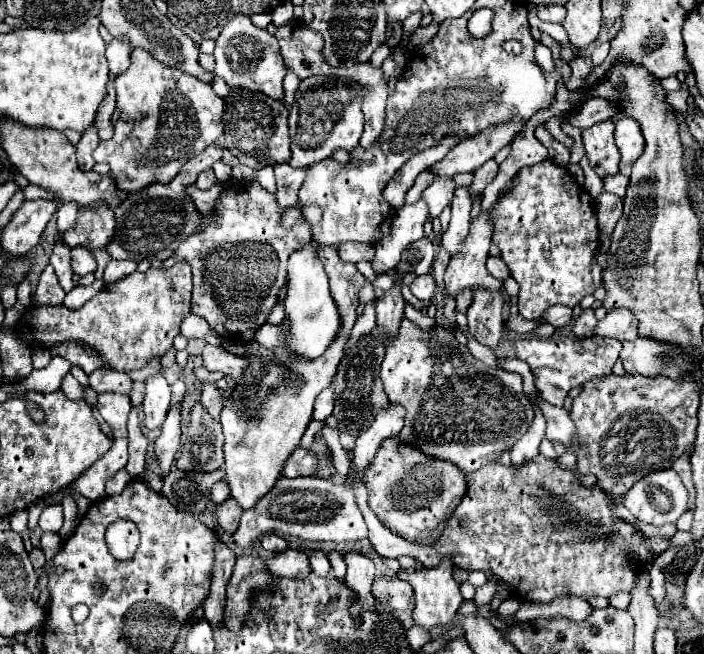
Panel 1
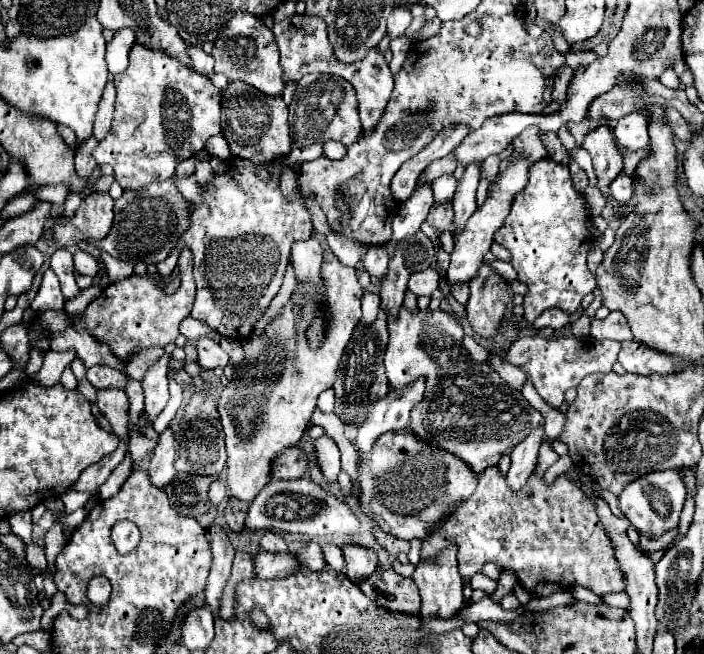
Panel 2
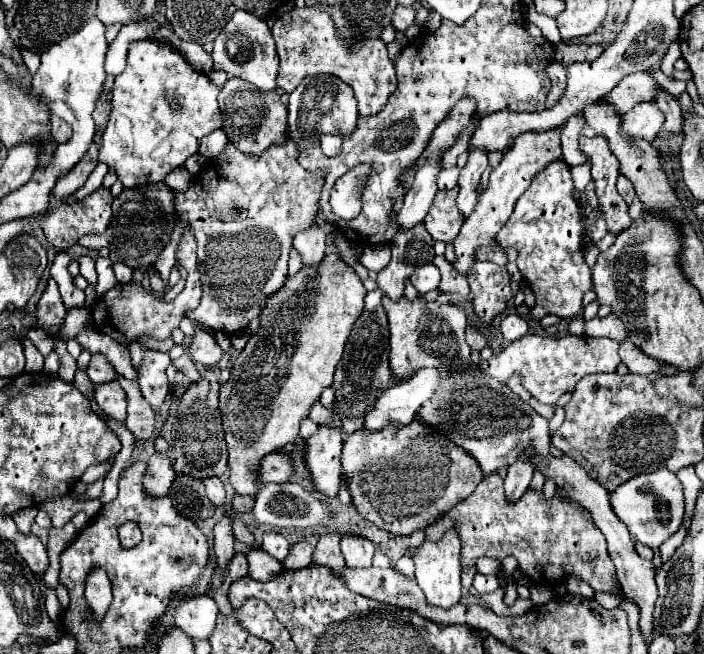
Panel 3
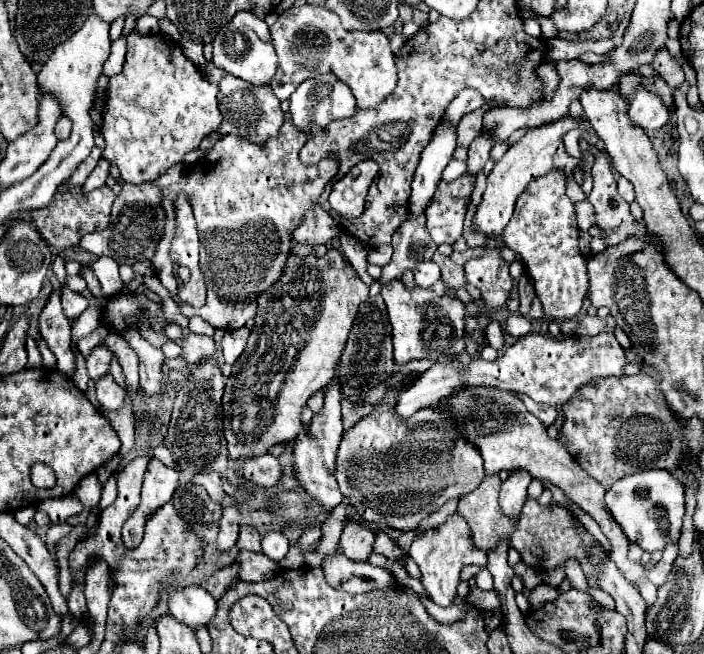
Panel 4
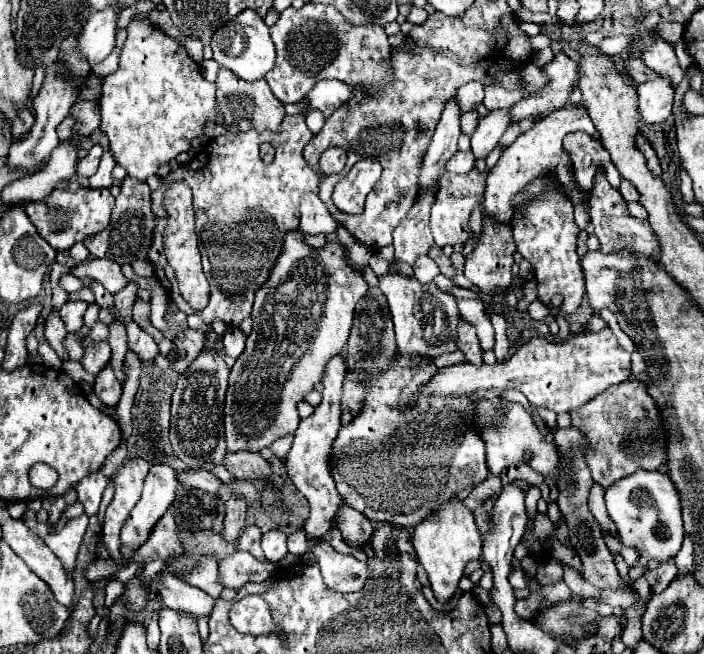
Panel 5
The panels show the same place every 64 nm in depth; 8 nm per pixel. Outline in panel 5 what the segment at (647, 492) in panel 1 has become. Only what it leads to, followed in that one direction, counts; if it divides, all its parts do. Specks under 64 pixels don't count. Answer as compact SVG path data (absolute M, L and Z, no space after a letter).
M638 470L620 482L614 482L606 490L606 508L610 518L616 524L618 538L624 546L632 546L640 552L640 560L630 568L630 578L644 576L648 568L648 560L656 558L660 562L676 556L682 544L682 504L680 492L676 484L672 484L670 476L660 470Z

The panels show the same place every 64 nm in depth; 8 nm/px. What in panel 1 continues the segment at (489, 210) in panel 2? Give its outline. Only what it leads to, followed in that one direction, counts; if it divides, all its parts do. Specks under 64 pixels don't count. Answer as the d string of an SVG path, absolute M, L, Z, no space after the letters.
M484 212L472 220L472 230L460 254L454 254L446 268L444 286L448 298L456 298L464 288L486 288L490 292L502 288L502 282L486 270L491 239L492 226L488 224L488 212Z

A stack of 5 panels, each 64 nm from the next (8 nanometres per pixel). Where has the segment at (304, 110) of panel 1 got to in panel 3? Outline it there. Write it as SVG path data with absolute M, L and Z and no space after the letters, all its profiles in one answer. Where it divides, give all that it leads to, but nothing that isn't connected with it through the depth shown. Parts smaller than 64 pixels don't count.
M310 76L304 78L298 88L290 94L288 102L288 134L292 142L298 146L298 152L312 150L322 134L332 134L340 138L350 138L356 130L358 108L352 88L336 76Z

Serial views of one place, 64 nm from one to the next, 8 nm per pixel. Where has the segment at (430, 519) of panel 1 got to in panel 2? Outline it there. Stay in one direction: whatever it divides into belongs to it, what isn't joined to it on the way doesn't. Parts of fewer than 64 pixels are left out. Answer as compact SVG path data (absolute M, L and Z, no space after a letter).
M406 430L382 434L370 454L358 456L358 466L362 512L400 540L426 540L476 488L476 474L460 458L424 446Z

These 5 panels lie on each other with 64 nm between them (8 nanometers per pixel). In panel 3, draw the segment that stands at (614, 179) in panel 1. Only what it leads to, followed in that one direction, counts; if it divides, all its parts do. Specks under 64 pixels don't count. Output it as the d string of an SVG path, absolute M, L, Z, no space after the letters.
M622 174L618 176L618 182L616 182L616 190L618 190L618 194L626 200L626 204L630 204L632 200L634 200L634 186L632 186L632 182L628 180L628 178L624 178Z

